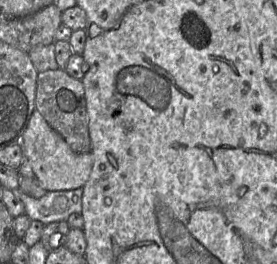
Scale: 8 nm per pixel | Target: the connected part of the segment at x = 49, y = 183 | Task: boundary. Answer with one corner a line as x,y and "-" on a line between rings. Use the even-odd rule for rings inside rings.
33,111
26,130
21,136
23,156
31,166
39,185
47,192
83,188
93,166
92,153
77,154
72,151
64,138
53,130
39,111

